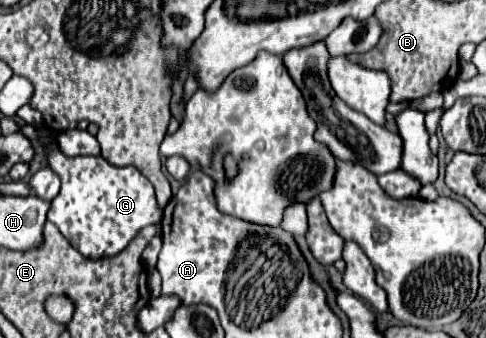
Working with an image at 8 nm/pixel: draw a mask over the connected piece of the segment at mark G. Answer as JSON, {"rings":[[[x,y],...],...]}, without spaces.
{"rings":[[[38,128],[38,132],[38,142],[46,150],[48,168],[60,176],[62,184],[48,210],[48,220],[58,226],[82,256],[90,260],[116,256],[142,228],[160,222],[162,210],[158,208],[154,188],[134,166],[118,168],[102,156],[70,158],[60,150],[56,138],[46,134],[42,128]]]}

